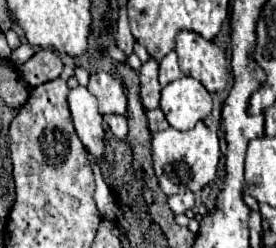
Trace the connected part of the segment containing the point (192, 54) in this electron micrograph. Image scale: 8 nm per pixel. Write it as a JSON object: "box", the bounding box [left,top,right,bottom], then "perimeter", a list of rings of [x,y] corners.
{"box":[176,30,228,94],"perimeter":[[[184,30],[176,36],[176,54],[182,72],[200,80],[210,94],[228,86],[226,56],[214,42]]]}

